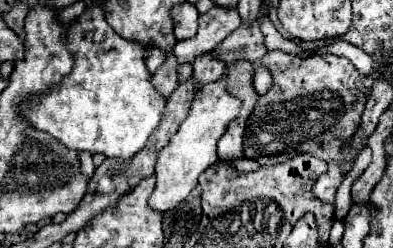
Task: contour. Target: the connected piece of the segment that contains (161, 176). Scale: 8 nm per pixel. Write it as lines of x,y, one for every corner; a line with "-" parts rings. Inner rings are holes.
225,77
205,85
199,93
195,93
195,99
189,107
187,119
179,125
179,131
171,137
169,145
159,151
157,163
155,163
155,191
149,197
149,207
153,207
153,211
157,213
165,213
169,209
175,209
189,193
191,189
197,185
197,177
211,167
213,163
217,163
217,141
219,137
225,133
227,123
231,119
237,117
239,113
239,99
229,95
225,89

